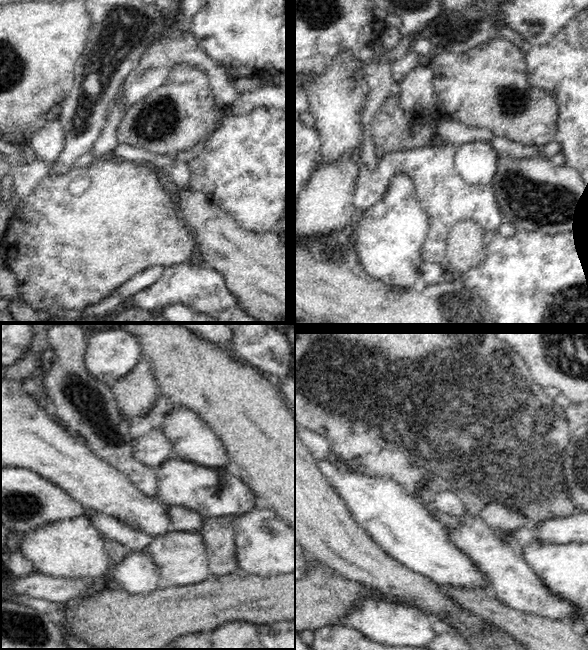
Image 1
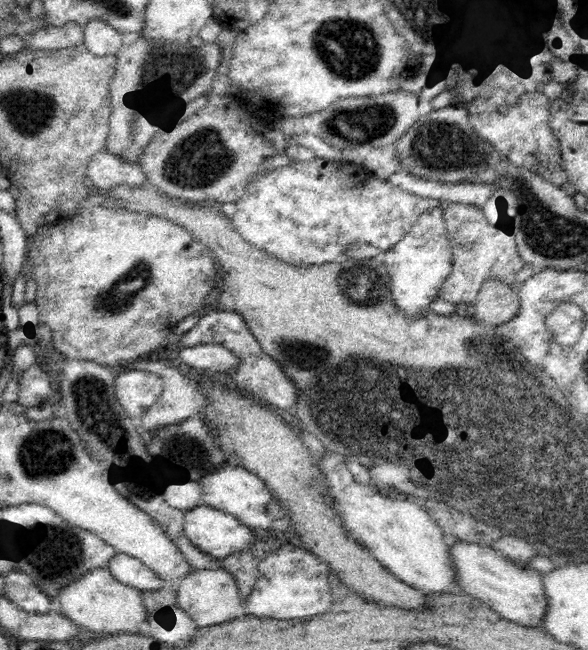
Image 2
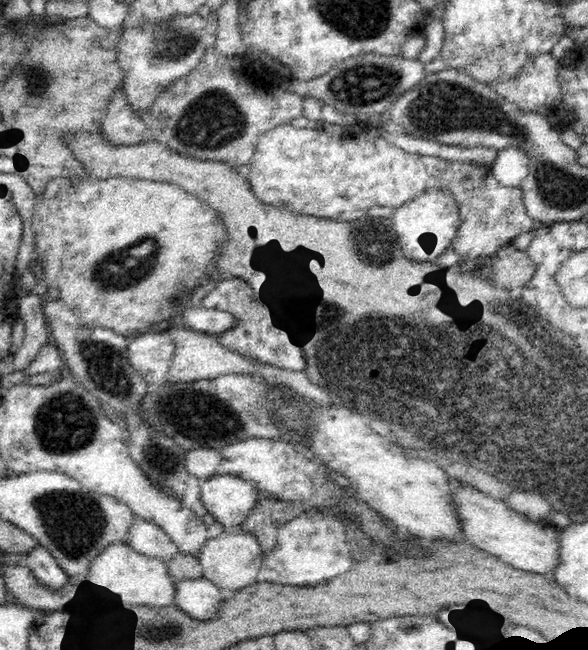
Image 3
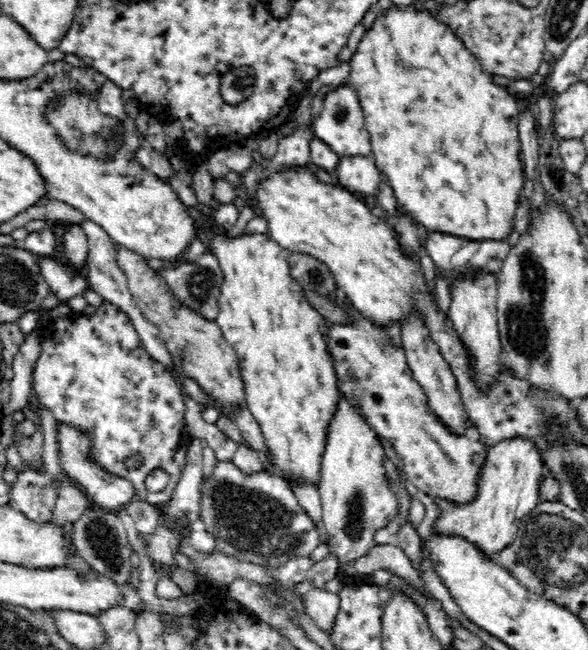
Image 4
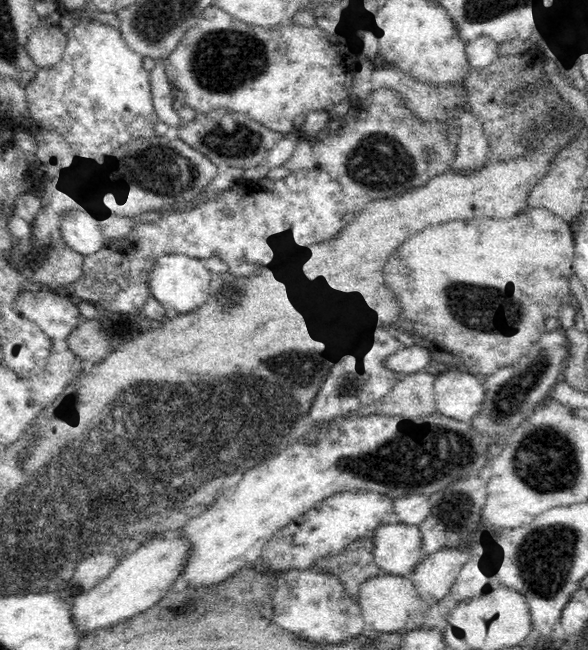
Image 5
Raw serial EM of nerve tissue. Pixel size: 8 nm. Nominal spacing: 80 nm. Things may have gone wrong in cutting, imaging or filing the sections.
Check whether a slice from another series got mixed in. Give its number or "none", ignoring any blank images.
4

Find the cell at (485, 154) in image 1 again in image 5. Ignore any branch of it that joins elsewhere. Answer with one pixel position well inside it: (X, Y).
(80, 231)

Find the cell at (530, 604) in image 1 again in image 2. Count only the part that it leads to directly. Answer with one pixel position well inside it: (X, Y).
(511, 588)

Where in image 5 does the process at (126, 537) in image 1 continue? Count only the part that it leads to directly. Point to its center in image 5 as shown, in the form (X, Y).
(476, 577)

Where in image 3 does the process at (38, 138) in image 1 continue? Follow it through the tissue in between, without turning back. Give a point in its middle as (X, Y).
(122, 128)

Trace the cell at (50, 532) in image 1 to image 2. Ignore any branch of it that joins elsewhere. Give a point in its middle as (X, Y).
(97, 602)

